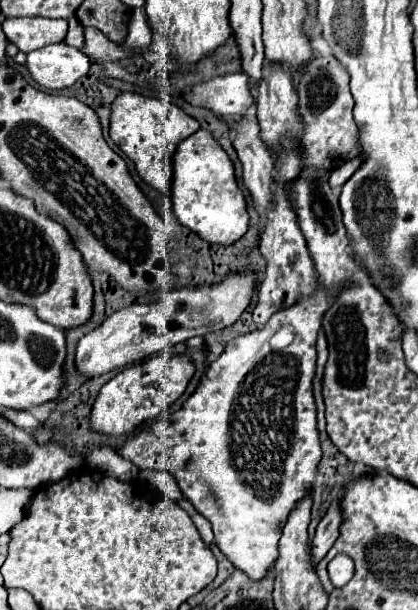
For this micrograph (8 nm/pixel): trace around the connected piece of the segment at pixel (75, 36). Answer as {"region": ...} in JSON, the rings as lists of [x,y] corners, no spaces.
{"region":[[[71,16],[71,18],[67,19],[67,22],[69,22],[69,32],[67,32],[65,42],[67,42],[69,46],[81,48],[81,46],[83,46],[83,26],[79,24],[76,16]]]}

